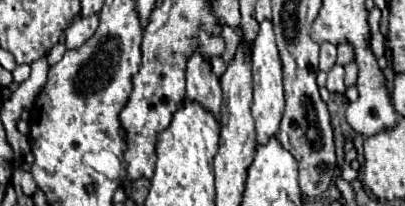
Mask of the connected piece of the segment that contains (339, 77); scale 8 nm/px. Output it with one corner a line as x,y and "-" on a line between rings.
335,65
329,73
327,73
327,89
331,93
345,93
346,86
343,85
343,67

